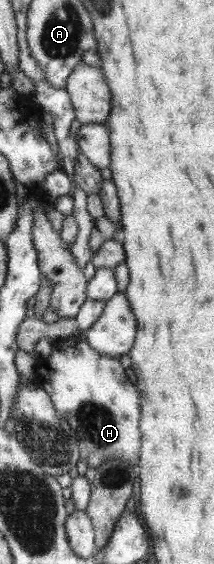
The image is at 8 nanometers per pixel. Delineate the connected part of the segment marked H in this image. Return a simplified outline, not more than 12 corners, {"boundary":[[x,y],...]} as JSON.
{"boundary":[[53,341],[34,365],[90,468],[138,464],[140,392],[119,359]]}

